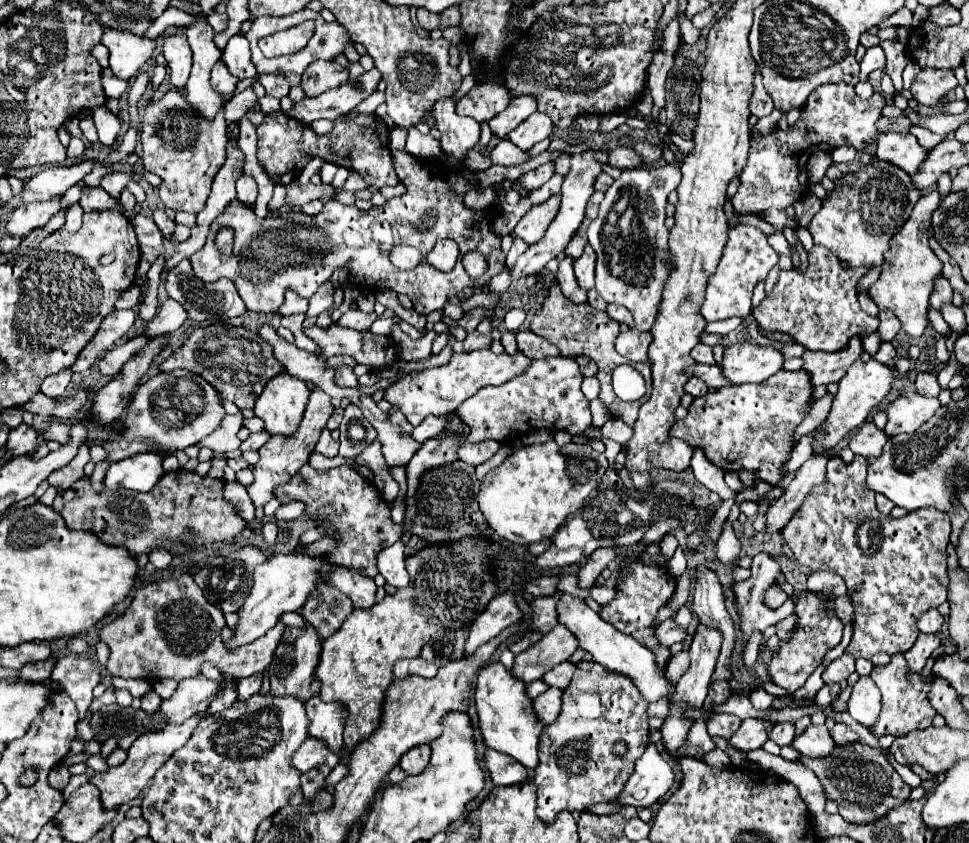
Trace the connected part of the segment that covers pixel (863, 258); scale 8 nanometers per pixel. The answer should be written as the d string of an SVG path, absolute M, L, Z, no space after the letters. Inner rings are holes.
M882 159L874 161L872 165L884 167L878 167L876 173L872 173L872 167L864 169L860 177L846 173L836 179L834 189L828 191L826 199L822 199L822 207L808 227L816 245L830 249L852 269L882 267L884 253L890 249L890 239L908 221L918 197L922 197L922 191L914 187L910 175L900 167ZM868 191L872 191L872 203L868 203Z

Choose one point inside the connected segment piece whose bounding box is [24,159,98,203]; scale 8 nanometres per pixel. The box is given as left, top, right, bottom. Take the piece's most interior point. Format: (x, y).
(57, 179)

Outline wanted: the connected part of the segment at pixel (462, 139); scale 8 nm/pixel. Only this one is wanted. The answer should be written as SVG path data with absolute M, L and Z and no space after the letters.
M454 95L436 101L432 113L442 135L440 137L442 151L462 159L466 151L480 141L480 125L472 117L460 117L456 113Z

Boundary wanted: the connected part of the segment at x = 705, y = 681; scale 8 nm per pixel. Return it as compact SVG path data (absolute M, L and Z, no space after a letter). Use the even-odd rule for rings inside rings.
M700 623L690 645L690 667L676 685L676 693L680 693L680 703L704 705L710 677L714 673L714 665L720 653L720 645L720 629Z

